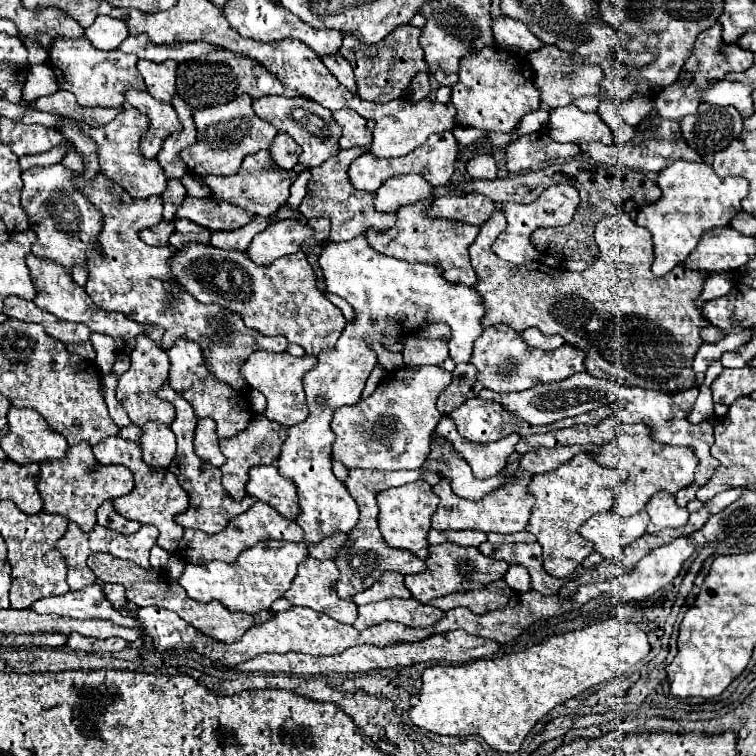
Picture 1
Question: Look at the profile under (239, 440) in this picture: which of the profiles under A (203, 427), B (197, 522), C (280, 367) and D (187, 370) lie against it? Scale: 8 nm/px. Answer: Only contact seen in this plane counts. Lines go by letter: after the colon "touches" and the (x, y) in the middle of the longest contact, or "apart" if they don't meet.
A: touches (222, 453)
B: touches (226, 489)
C: touches (274, 420)
D: touches (240, 431)

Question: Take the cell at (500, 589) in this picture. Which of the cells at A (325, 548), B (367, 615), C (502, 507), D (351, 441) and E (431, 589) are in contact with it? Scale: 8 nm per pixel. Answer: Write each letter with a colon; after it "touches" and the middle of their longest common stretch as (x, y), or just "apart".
A: apart
B: touches (435, 607)
C: apart
D: apart
E: touches (464, 591)

